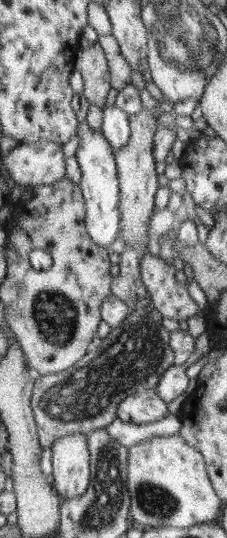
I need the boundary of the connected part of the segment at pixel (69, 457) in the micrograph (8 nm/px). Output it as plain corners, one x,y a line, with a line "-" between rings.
77,433
52,445
53,488
66,499
82,496
91,485
87,435

